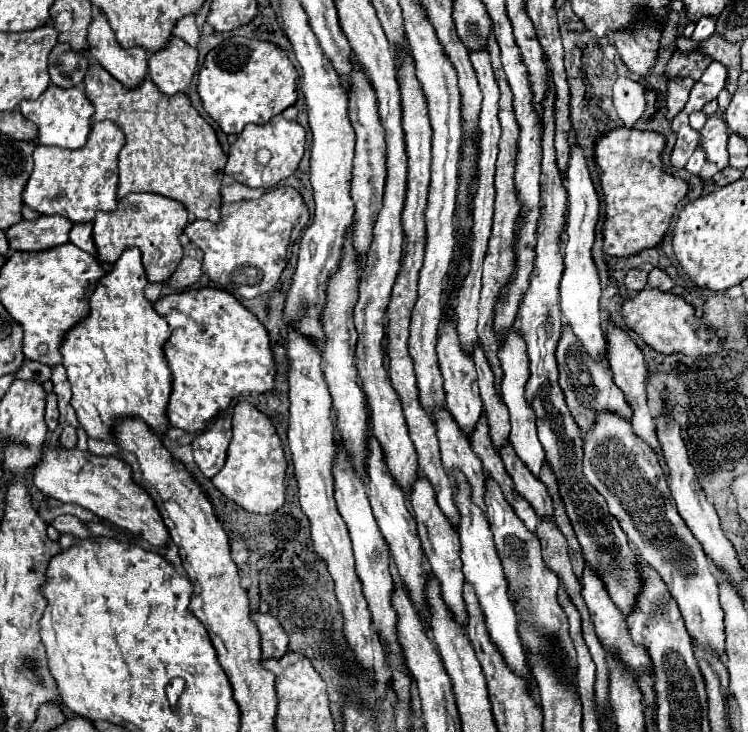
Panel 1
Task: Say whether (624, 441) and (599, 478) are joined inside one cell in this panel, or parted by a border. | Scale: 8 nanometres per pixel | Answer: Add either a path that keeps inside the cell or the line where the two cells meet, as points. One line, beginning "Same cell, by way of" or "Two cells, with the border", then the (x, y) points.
Same cell, by way of (619, 445)

